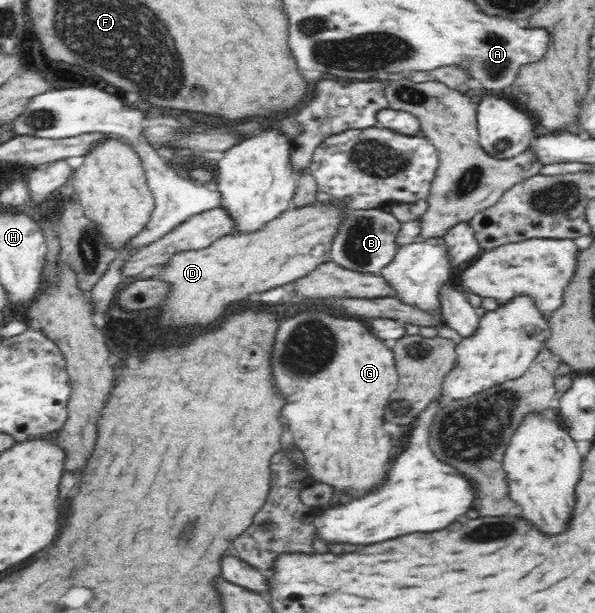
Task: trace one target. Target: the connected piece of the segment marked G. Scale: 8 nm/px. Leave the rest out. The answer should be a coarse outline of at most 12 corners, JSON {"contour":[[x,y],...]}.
{"contour":[[283,320],[273,382],[305,469],[385,478],[394,354],[363,322]]}

